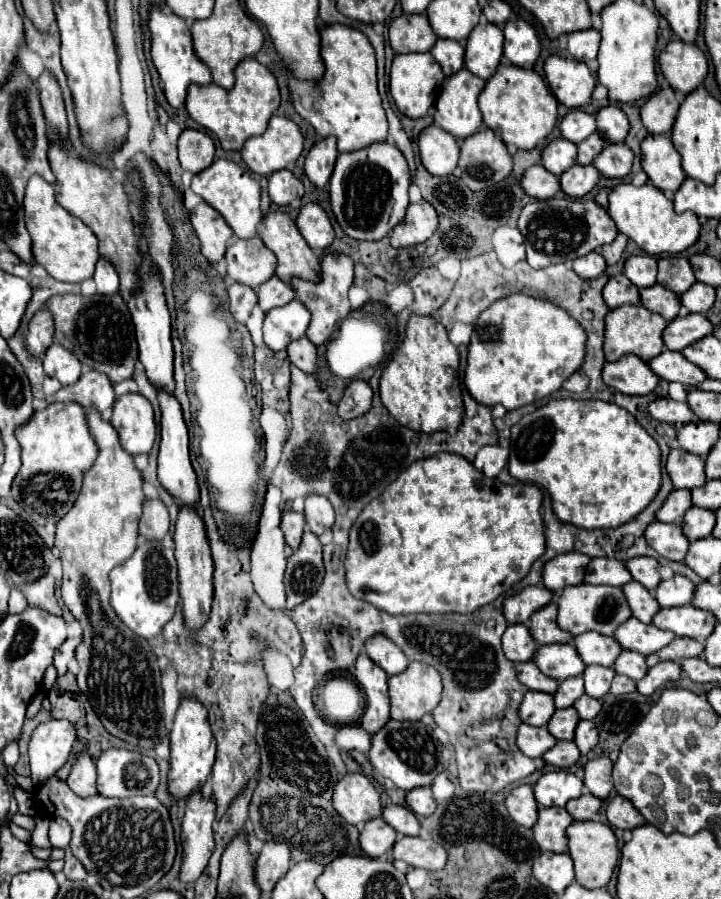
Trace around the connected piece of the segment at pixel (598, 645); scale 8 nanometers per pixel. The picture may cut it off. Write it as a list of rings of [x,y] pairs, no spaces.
[[[596,632],[576,636],[574,648],[578,650],[584,664],[600,664],[600,666],[612,666],[612,662],[622,652],[612,636],[602,636]]]

